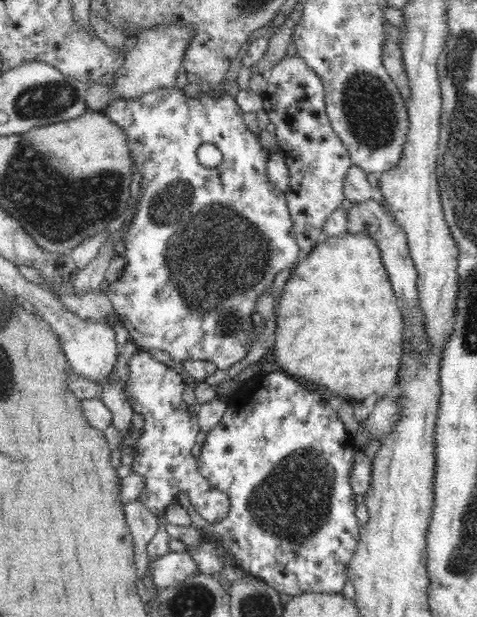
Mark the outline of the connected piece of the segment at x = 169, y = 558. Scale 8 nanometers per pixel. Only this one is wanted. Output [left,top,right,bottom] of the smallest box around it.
[149,552,199,588]

